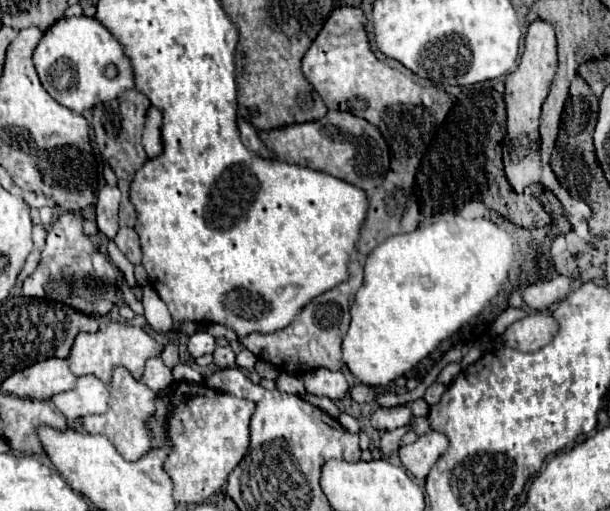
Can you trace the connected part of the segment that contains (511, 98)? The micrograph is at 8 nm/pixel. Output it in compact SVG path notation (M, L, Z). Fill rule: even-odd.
M533 21L529 25L527 37L525 37L525 49L519 61L519 67L507 75L505 81L505 103L507 103L507 137L503 141L503 163L505 163L505 175L511 183L511 187L517 193L523 193L527 185L539 183L546 189L557 195L561 201L567 219L571 225L587 221L591 217L591 207L583 201L573 199L565 188L561 186L551 167L543 165L541 153L539 153L539 115L541 105L547 99L553 75L557 71L557 43L555 43L555 31L545 21Z

